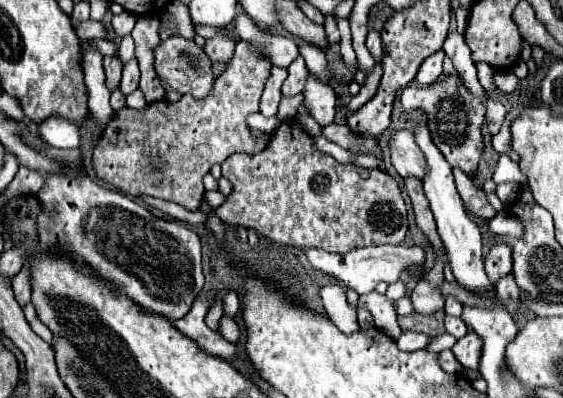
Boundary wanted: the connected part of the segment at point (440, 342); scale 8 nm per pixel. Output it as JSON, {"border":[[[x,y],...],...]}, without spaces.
{"border":[[[444,333],[444,335],[436,337],[436,339],[430,343],[428,349],[434,351],[434,353],[440,353],[440,351],[444,351],[444,349],[450,349],[454,343],[456,343],[456,339],[450,337],[450,333]]]}

